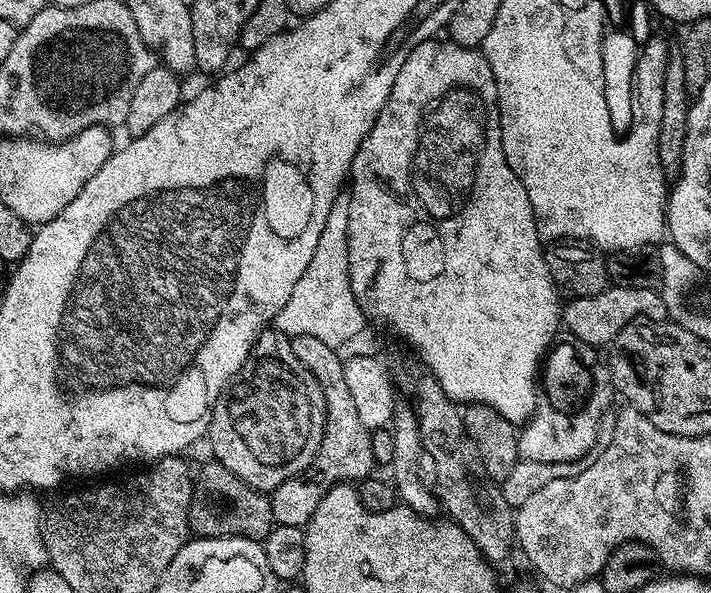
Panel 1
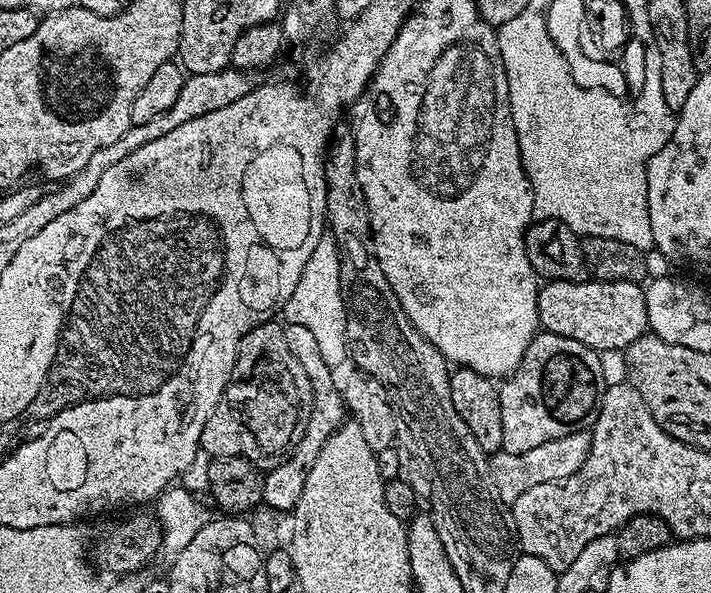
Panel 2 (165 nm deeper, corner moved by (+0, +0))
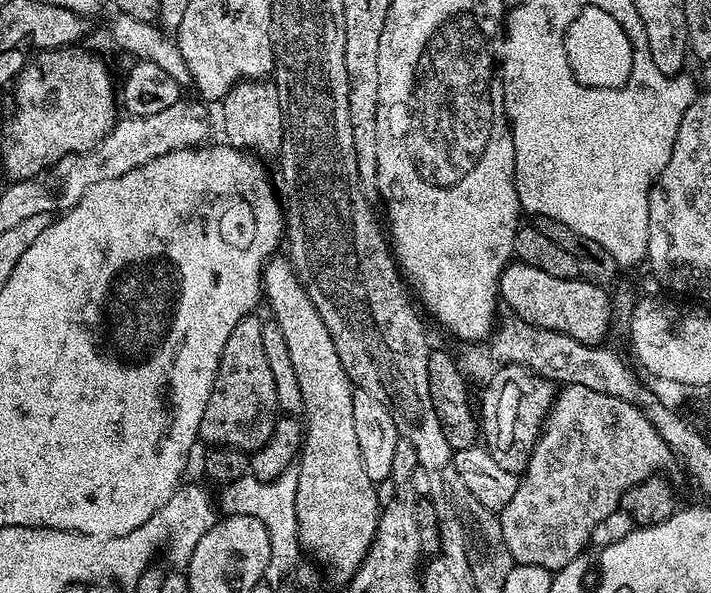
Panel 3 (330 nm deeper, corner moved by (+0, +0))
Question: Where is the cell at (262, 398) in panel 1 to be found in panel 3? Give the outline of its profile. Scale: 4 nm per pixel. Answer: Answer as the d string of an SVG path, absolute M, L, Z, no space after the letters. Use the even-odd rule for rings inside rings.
M253 314L242 318L220 355L220 365L206 410L202 410L199 439L205 445L221 448L255 450L272 437L276 428L276 376L272 373L273 361L269 360L262 346L262 320Z

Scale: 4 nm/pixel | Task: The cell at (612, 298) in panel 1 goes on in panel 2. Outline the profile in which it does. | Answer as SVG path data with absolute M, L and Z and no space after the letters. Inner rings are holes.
M591 278L582 282L549 280L538 294L538 318L543 331L562 334L562 338L574 338L574 342L582 342L582 346L590 346L601 354L619 353L649 331L644 288L634 282L606 282Z

